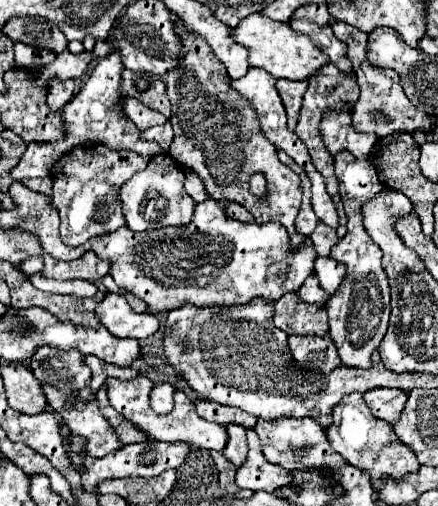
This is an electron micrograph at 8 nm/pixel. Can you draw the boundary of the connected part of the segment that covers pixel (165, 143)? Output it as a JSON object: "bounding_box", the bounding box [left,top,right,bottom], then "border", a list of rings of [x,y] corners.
{"bounding_box":[141,121,173,149],"border":[[[167,121],[163,125],[141,131],[141,137],[143,137],[143,141],[155,141],[155,143],[159,143],[163,149],[169,149],[169,145],[171,145],[173,140],[173,129],[170,122]]]}

